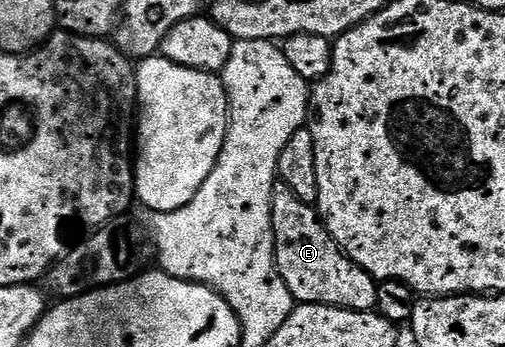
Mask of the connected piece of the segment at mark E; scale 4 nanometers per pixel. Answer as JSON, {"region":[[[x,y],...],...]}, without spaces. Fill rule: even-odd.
{"region":[[[278,181],[272,197],[274,256],[280,277],[298,303],[319,303],[349,311],[373,311],[378,305],[379,280],[373,279],[336,245],[315,204],[305,203],[287,183]]]}

